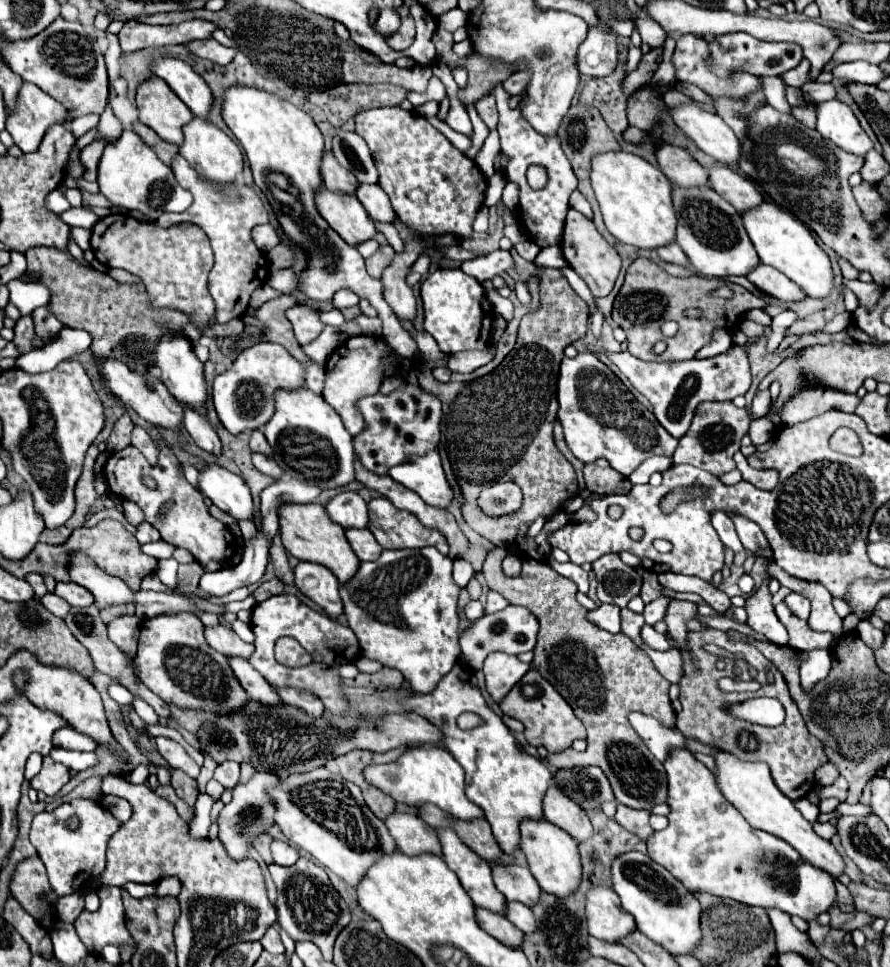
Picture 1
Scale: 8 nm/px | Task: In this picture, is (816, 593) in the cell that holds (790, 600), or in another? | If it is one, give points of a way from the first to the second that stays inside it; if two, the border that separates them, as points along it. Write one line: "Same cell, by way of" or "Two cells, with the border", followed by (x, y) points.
Two cells, with the border (792, 592), (801, 594), (810, 601), (811, 612), (807, 621)

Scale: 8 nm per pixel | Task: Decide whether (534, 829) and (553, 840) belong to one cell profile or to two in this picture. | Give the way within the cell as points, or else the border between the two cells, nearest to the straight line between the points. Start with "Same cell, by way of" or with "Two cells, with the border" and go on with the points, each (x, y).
Same cell, by way of (545, 834)

